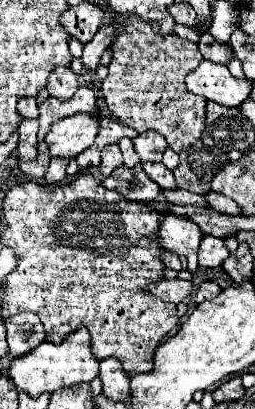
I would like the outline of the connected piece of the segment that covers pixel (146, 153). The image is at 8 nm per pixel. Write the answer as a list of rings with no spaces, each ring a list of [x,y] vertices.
[[[146,132],[134,138],[134,148],[140,156],[140,162],[162,162],[162,154],[168,148],[168,144],[162,134]]]

